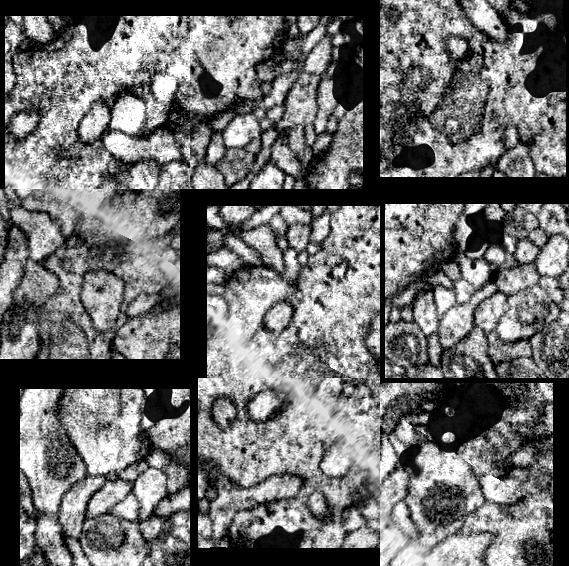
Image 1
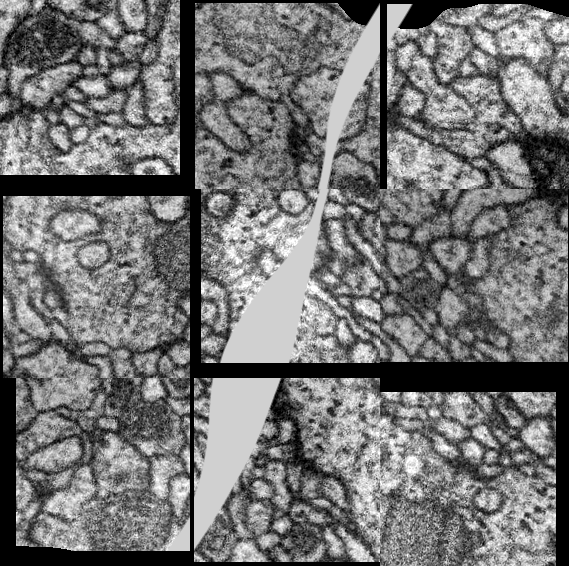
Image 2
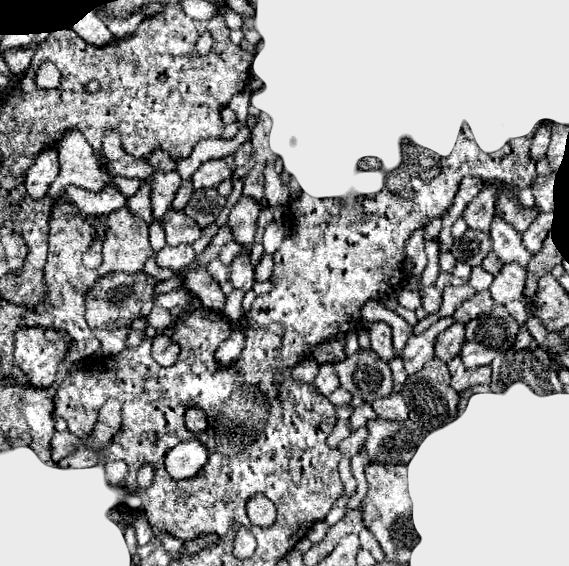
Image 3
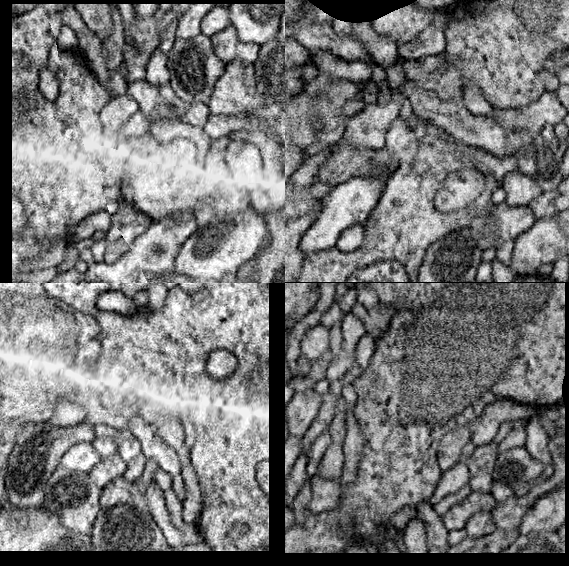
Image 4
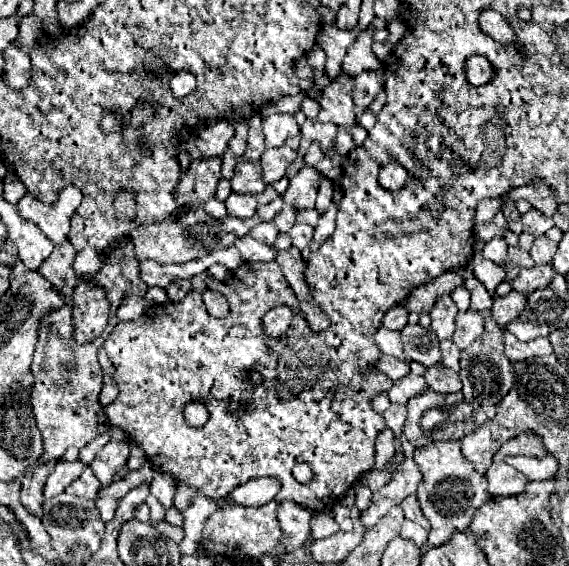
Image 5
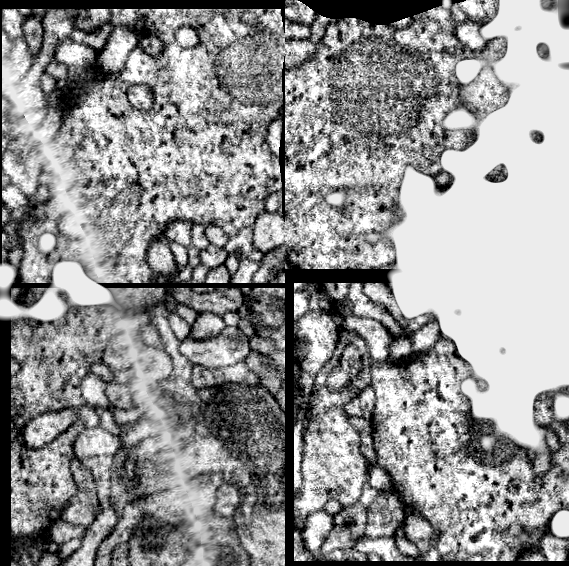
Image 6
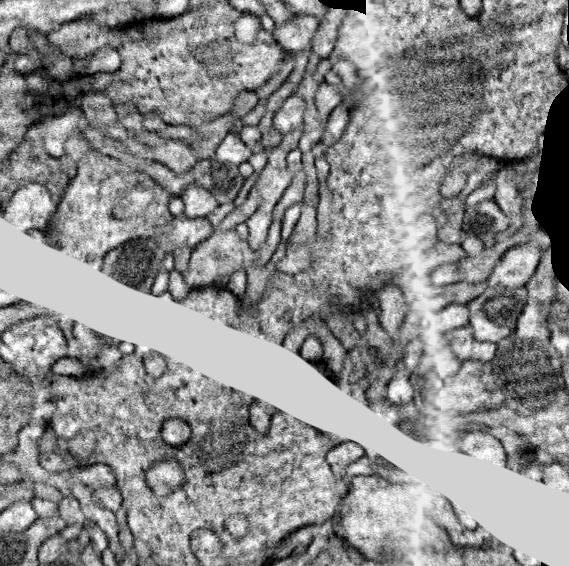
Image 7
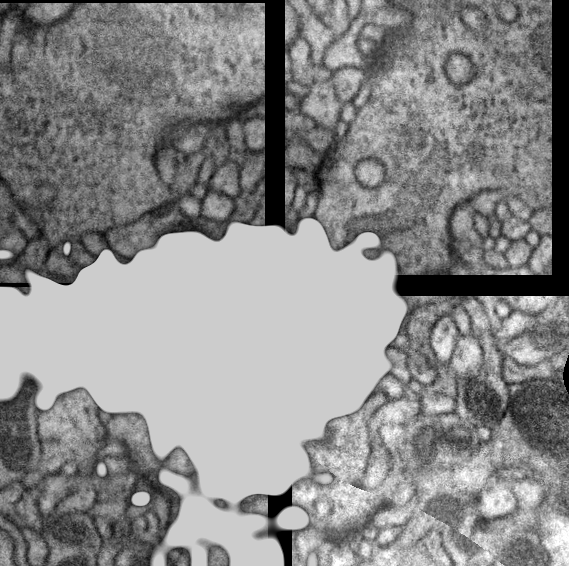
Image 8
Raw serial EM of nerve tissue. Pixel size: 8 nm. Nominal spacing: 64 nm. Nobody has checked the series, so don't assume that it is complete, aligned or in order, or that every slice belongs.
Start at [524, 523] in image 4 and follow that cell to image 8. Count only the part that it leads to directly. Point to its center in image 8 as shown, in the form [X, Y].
[545, 254]

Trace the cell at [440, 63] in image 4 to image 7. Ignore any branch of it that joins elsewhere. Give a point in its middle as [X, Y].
[99, 82]

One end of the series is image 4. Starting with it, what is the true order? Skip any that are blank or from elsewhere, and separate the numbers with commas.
4, 7, 2, 3, 1, 5, 8, 6

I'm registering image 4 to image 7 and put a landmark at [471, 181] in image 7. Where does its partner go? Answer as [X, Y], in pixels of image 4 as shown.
[502, 429]

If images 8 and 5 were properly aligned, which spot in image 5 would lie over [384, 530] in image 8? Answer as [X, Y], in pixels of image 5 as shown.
[363, 497]

